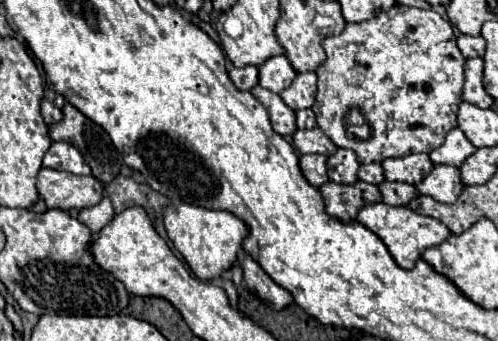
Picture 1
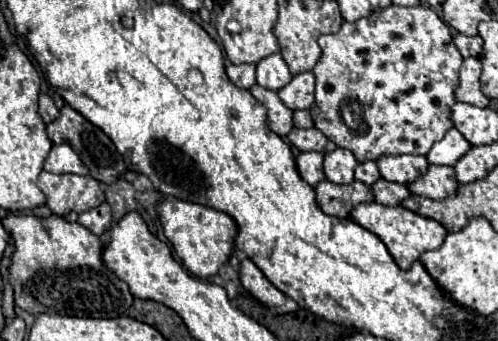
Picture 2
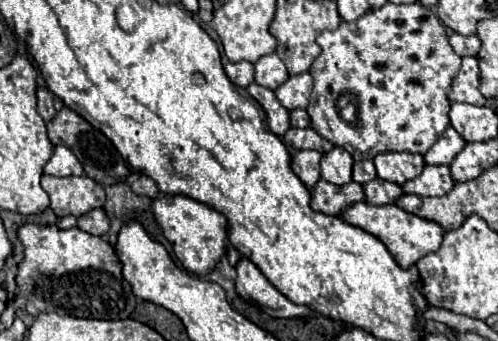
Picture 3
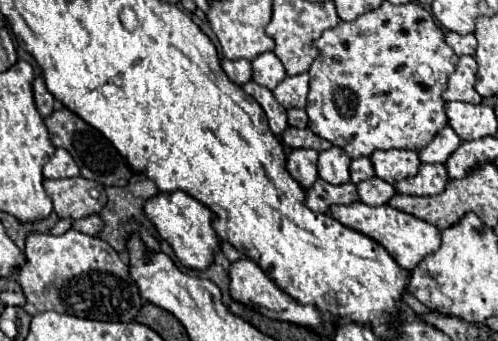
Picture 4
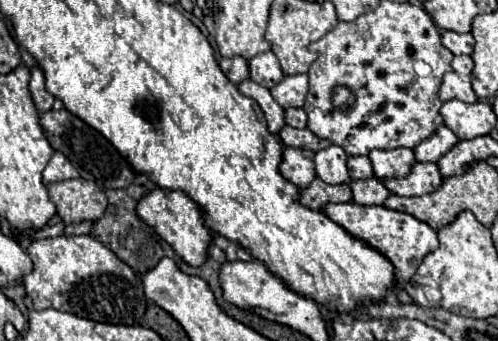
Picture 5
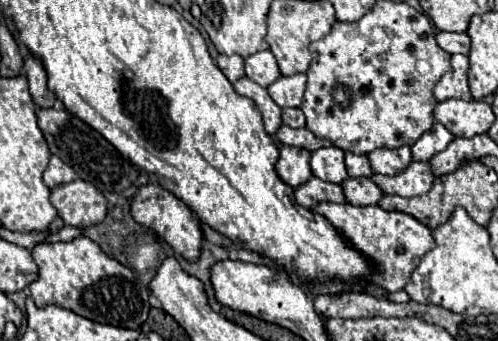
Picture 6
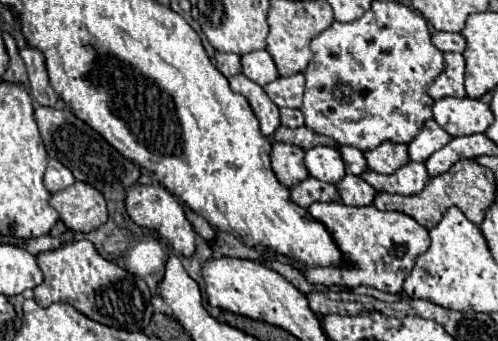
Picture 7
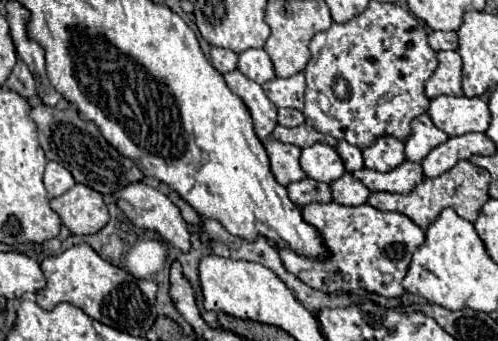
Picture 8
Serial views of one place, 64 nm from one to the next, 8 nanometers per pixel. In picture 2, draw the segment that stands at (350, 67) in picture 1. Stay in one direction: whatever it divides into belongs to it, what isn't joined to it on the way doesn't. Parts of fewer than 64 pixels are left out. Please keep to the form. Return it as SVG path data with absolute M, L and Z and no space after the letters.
M390 4L368 18L360 18L354 24L344 22L336 34L322 34L318 38L318 44L322 48L322 56L312 70L316 76L316 102L310 106L314 126L320 132L324 132L324 136L328 136L336 146L350 150L358 162L378 160L380 156L388 156L388 154L426 154L432 148L432 144L442 140L444 134L454 126L452 118L450 118L450 110L454 106L454 88L458 86L458 70L462 64L462 56L452 42L452 34L450 34L450 48L448 48L448 34L450 34L448 26L430 8L426 8L426 6L406 8L406 6L396 6L396 4Z

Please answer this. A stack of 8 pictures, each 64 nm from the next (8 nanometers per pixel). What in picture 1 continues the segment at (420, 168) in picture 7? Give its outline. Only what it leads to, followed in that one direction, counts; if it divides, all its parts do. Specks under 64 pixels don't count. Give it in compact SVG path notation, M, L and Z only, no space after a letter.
M436 164L434 170L420 182L416 184L416 190L424 196L432 196L438 202L456 202L460 196L464 184L460 180L460 170L456 166L440 166Z

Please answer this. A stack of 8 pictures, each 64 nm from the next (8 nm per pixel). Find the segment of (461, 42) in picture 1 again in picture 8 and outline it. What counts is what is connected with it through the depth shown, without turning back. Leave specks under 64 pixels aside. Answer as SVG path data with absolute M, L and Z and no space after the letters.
M430 32L428 44L432 50L456 50L458 48L458 36L456 32Z

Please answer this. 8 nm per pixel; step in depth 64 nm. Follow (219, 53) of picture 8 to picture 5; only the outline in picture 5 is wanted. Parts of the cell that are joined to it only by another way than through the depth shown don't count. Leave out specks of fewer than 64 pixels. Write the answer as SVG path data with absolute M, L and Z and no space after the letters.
M232 56L232 58L220 58L220 68L226 74L226 78L234 84L240 84L242 80L248 78L248 60L242 56Z

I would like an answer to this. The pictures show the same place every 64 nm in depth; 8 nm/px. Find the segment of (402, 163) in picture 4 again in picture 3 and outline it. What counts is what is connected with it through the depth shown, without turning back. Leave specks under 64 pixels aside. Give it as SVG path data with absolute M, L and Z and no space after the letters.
M382 152L374 158L378 178L402 184L416 178L424 168L424 158L410 152Z

